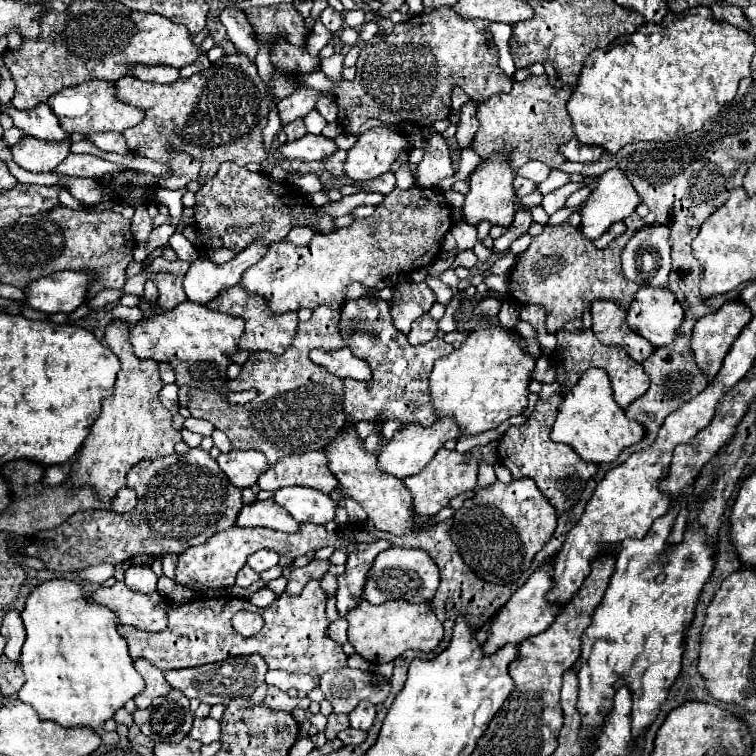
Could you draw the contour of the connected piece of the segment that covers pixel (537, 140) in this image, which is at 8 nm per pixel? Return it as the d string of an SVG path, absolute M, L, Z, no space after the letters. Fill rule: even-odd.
M545 74L531 76L525 82L513 82L509 94L497 94L477 106L479 130L473 140L473 150L481 160L487 160L491 154L507 156L513 170L519 170L531 160L541 160L549 168L559 168L565 162L565 156L559 154L559 146L575 136L565 108L569 96L571 92L567 88L555 90Z

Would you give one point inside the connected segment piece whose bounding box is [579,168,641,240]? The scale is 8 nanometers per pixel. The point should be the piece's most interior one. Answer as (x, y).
(613, 199)

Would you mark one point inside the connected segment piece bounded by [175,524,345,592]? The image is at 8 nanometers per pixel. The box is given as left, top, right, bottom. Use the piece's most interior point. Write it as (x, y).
(215, 564)

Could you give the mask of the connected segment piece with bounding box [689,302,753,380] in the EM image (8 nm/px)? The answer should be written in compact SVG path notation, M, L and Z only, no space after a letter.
M727 302L725 306L721 306L715 314L707 314L701 320L697 320L695 328L693 328L693 336L691 336L691 352L695 358L695 364L701 368L701 372L711 380L715 378L715 374L721 370L723 358L729 352L733 340L741 334L741 330L749 324L749 320L753 318L751 310L745 310L745 306L741 306L741 302Z

